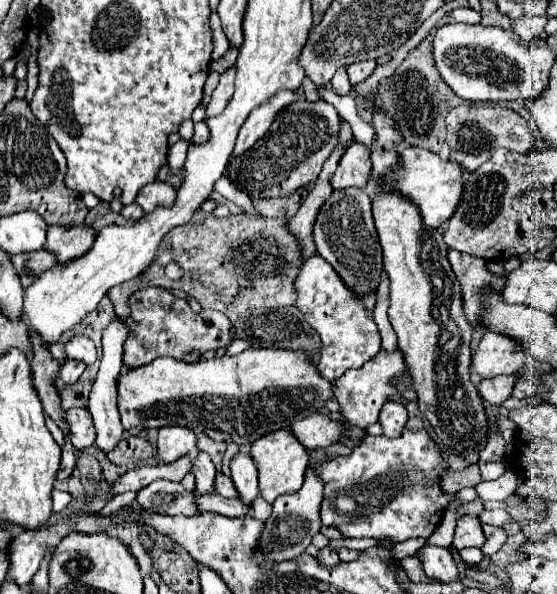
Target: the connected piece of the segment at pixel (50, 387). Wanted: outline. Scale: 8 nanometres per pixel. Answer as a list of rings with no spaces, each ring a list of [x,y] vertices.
[[[34,340],[34,354],[32,354],[32,378],[34,378],[34,386],[36,392],[42,400],[44,412],[56,420],[56,424],[64,430],[66,422],[62,420],[64,410],[60,408],[60,398],[56,392],[56,372],[60,370],[58,362],[50,356],[48,348],[42,348],[42,344],[38,340]]]

